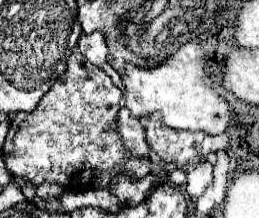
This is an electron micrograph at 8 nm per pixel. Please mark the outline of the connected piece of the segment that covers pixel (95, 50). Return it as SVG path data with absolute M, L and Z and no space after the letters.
M95 31L95 33L91 33L91 35L81 33L79 43L77 43L77 49L79 49L79 53L81 53L87 61L91 61L91 63L97 65L99 69L103 69L103 71L113 79L113 83L115 83L119 89L123 89L119 73L117 73L117 71L109 65L109 61L107 61L109 49L107 49L105 37L103 37L99 31Z

